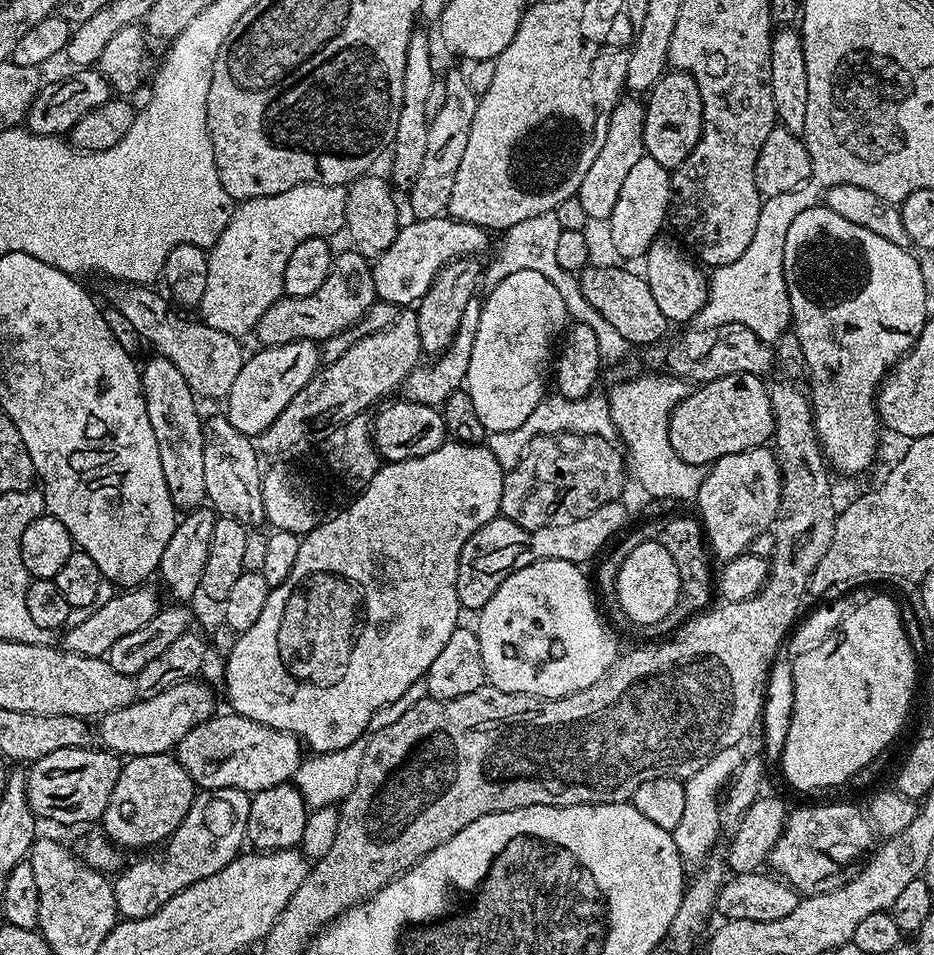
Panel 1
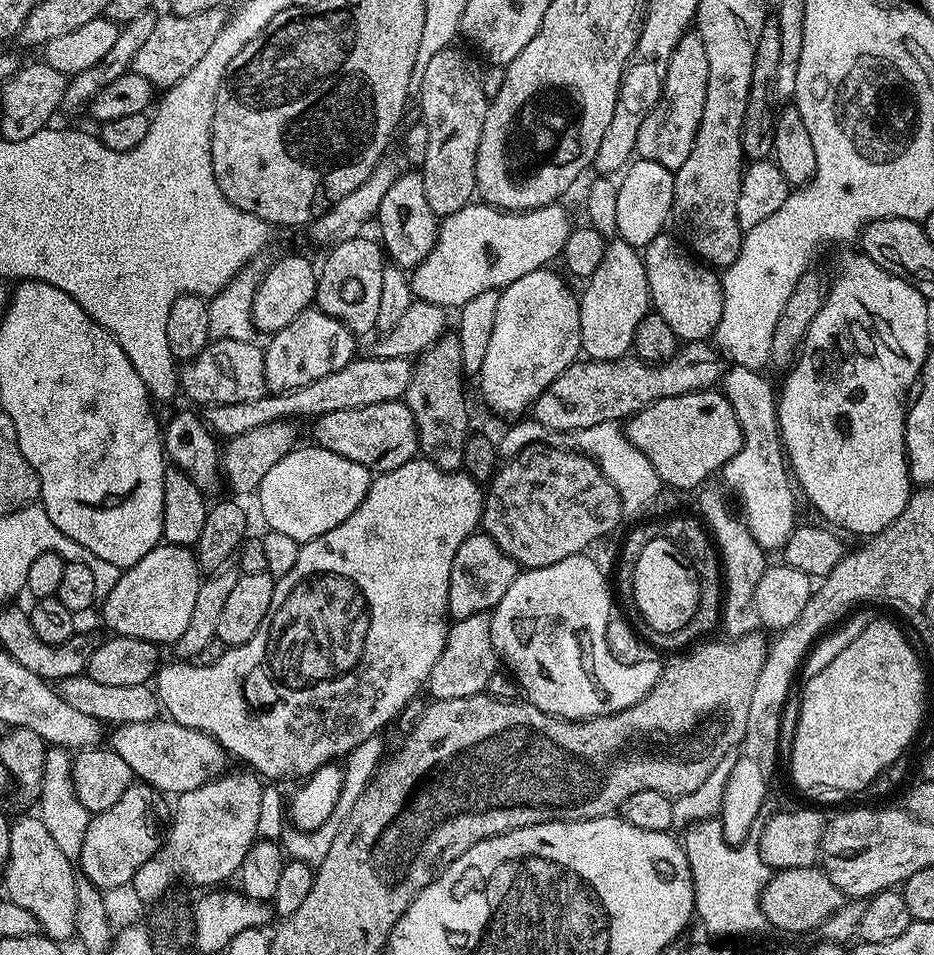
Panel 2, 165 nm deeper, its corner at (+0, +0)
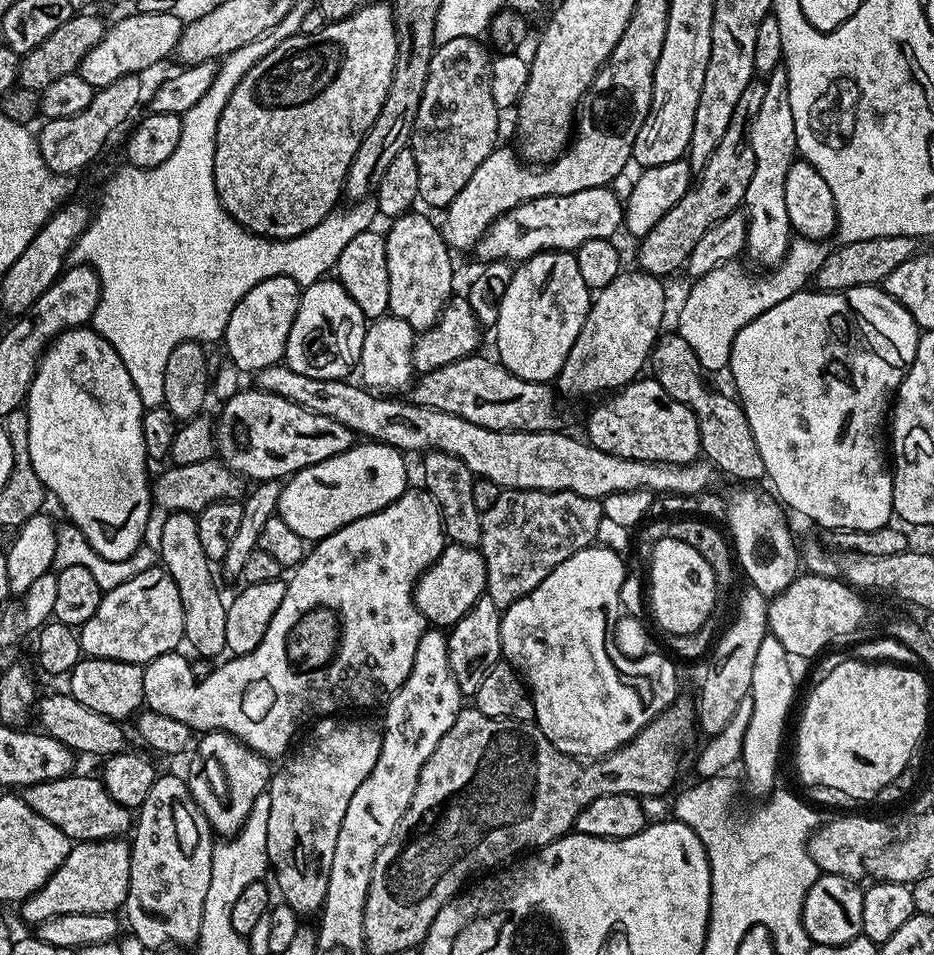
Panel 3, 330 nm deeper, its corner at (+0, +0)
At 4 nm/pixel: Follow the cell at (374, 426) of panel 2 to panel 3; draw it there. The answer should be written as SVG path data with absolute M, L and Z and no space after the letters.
M255 386L239 390L232 398L223 401L220 417L215 417L216 450L219 459L225 466L245 481L279 480L301 472L306 466L314 466L318 462L326 462L326 458L334 458L354 443L354 434L342 422L334 422L334 418L326 418L322 414L314 414L286 398L278 398L278 394L270 394Z

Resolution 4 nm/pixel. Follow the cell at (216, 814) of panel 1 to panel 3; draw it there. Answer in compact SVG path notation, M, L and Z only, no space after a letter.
M206 732L199 740L192 765L186 771L188 789L213 833L220 838L235 837L247 821L254 800L270 783L269 761L229 732Z

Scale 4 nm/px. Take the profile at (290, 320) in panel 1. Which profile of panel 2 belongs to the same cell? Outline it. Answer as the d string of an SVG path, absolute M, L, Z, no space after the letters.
M361 234L352 240L341 240L321 263L316 277L315 307L322 309L335 320L343 322L353 334L373 331L378 318L378 301L382 295L382 270L386 253L375 239L367 240Z

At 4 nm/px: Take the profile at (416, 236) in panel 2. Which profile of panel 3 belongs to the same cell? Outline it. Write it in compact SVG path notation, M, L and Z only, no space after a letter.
M409 210L397 216L386 231L386 274L390 278L388 312L410 322L410 326L423 330L434 326L444 312L444 305L452 299L452 256L444 233L428 216Z

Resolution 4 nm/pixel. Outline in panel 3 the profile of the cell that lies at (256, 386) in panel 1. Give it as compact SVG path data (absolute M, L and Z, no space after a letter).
M325 278L314 282L300 293L298 314L294 314L294 326L290 326L290 338L286 338L283 363L294 370L294 374L306 374L306 378L343 380L351 377L359 365L367 329L366 317L358 302L350 298L339 280Z

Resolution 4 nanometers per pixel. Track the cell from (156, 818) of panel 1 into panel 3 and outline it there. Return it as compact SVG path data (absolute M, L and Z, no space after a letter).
M124 838L81 840L73 843L62 866L58 866L58 870L54 870L54 874L45 884L19 905L21 918L32 926L38 926L62 914L119 913L126 902L130 886L131 853L129 841Z

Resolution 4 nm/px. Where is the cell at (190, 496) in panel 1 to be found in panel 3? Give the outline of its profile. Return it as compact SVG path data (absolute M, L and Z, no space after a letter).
M169 512L160 524L160 548L158 560L174 578L178 594L182 598L184 611L184 640L192 643L192 648L200 656L216 656L226 649L226 600L220 597L218 589L212 585L213 561L206 558L202 541L198 538L198 522L190 512Z

